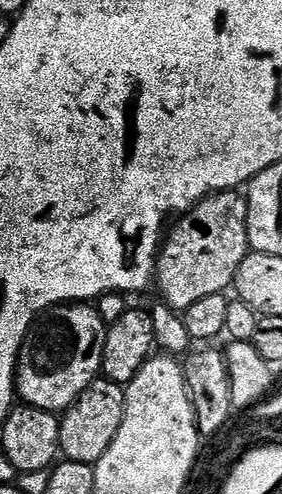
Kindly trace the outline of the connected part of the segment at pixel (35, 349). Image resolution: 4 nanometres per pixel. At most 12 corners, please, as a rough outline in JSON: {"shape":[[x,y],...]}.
{"shape":[[90,303],[49,310],[22,346],[17,396],[55,415],[99,380]]}

